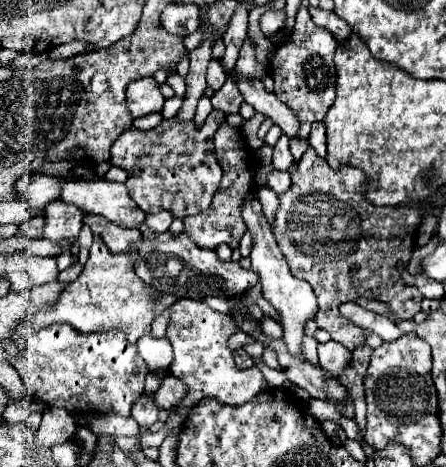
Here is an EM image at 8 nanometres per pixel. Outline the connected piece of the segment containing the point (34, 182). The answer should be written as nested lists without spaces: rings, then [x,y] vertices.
[[[28,175],[16,183],[16,189],[30,207],[44,209],[50,201],[58,199],[58,183],[62,183],[62,179],[54,175]]]

